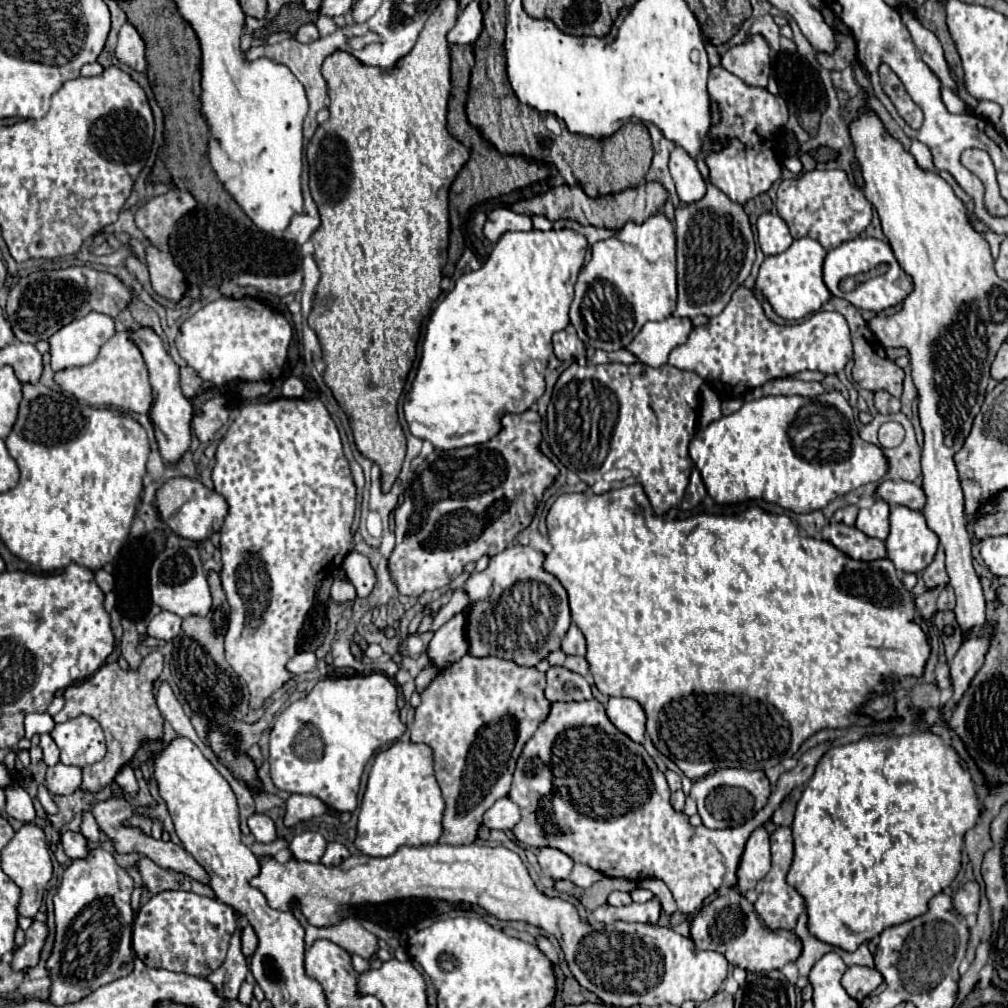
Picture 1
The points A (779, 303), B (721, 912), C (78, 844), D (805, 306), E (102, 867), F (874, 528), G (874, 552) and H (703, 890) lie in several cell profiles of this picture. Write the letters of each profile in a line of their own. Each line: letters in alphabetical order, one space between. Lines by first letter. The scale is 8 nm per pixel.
A D
B
C
E
F
G
H

